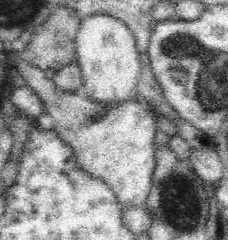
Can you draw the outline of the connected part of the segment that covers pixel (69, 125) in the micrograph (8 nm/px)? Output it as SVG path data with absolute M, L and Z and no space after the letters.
M18 60L16 70L26 86L40 98L44 115L52 117L53 132L74 151L76 163L92 177L105 182L114 192L120 208L144 207L156 166L154 134L157 130L148 104L142 103L144 99L136 95L124 104L97 104L82 93L59 90L53 80L45 78L45 72L22 60Z

